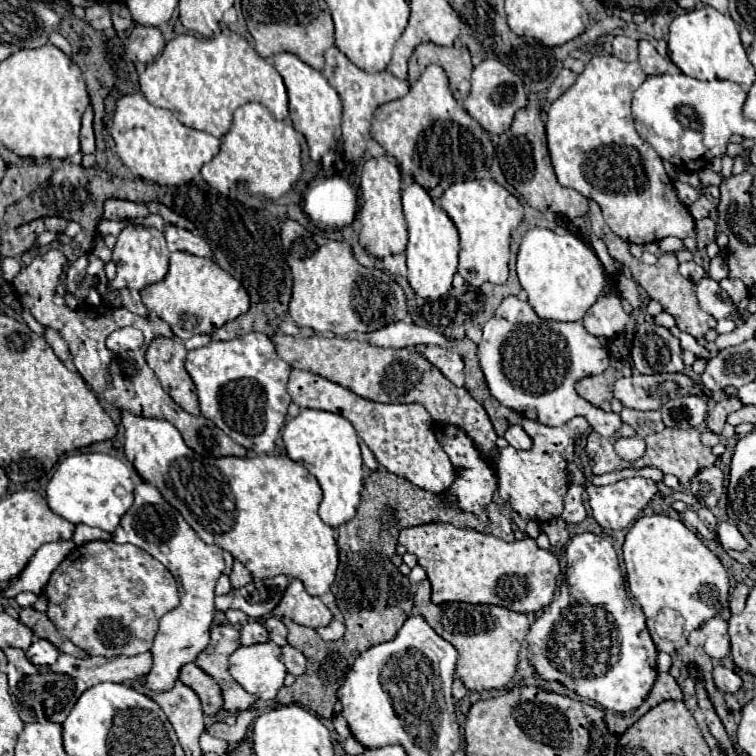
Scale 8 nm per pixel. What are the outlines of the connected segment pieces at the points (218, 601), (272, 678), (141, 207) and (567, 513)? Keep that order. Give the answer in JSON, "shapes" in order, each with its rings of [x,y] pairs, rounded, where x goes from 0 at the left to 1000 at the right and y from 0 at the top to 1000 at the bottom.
{"shapes":[[[[374,759],[364,765],[351,765],[351,767],[337,765],[324,778],[306,780],[298,788],[284,788],[284,804],[287,807],[313,804],[332,817],[348,817],[372,794],[380,772],[382,772],[382,765]]],[[[364,849],[316,854],[303,868],[306,894],[343,926],[361,926],[377,899],[377,878]]],[[[147,262],[139,267],[139,278],[136,278],[136,288],[142,291],[168,291],[168,288],[179,288],[179,286],[194,286],[197,278],[192,270],[181,270],[173,265],[155,265]]],[[[753,643],[753,648],[750,648],[747,672],[742,680],[742,685],[750,693],[763,693],[763,690],[771,690],[776,685],[776,677],[771,669],[771,648],[774,648],[771,643]]]]}

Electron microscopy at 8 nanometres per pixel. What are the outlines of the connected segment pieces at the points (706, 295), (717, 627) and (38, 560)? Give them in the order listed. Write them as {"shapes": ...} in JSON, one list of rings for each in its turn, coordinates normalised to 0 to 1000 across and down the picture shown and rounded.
{"shapes":[[[[938,365],[925,370],[922,394],[925,394],[925,405],[935,415],[940,415],[946,423],[956,423],[956,421],[967,423],[972,418],[972,413],[975,413],[975,405],[964,394],[964,389]]],[[[946,815],[930,825],[930,836],[935,841],[933,862],[946,873],[959,870],[967,860],[964,839],[962,839],[962,823],[954,815]]],[[[81,714],[81,717],[65,717],[57,720],[49,733],[38,741],[33,754],[28,757],[25,765],[20,765],[7,780],[1,780],[1,788],[7,791],[20,791],[25,783],[44,783],[54,786],[57,772],[62,772],[67,757],[78,749],[78,743],[99,725],[94,714]]]]}

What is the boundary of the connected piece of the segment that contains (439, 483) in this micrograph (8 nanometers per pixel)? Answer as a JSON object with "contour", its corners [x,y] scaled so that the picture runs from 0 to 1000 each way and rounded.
{"contour":[[[385,489],[382,505],[380,505],[380,519],[385,529],[396,540],[419,540],[419,542],[433,542],[456,550],[472,577],[488,590],[493,603],[499,606],[501,616],[509,622],[538,632],[544,640],[565,648],[565,651],[589,651],[599,635],[602,635],[602,619],[594,608],[594,603],[586,598],[581,585],[575,582],[573,571],[573,556],[567,545],[557,534],[501,534],[483,529],[464,516],[430,503],[414,492],[403,489]]]}

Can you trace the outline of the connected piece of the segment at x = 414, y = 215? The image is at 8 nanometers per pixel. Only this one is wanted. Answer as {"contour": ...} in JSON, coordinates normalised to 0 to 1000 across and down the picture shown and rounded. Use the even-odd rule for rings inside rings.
{"contour":[[[546,241],[530,254],[533,262],[533,283],[541,302],[541,323],[538,323],[538,370],[552,392],[557,394],[581,394],[597,384],[599,362],[604,360],[604,336],[607,336],[607,310],[602,307],[602,296],[597,288],[573,270],[567,257]]]}

